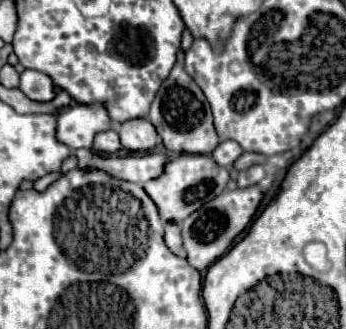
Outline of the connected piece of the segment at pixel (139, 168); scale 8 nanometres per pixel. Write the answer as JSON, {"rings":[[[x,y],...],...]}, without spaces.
{"rings":[[[80,148],[74,152],[80,160],[80,168],[100,168],[108,172],[114,178],[128,180],[128,182],[138,182],[144,184],[148,180],[154,180],[164,172],[164,164],[168,164],[166,154],[130,154],[130,156],[98,156],[92,154],[86,148]]]}

